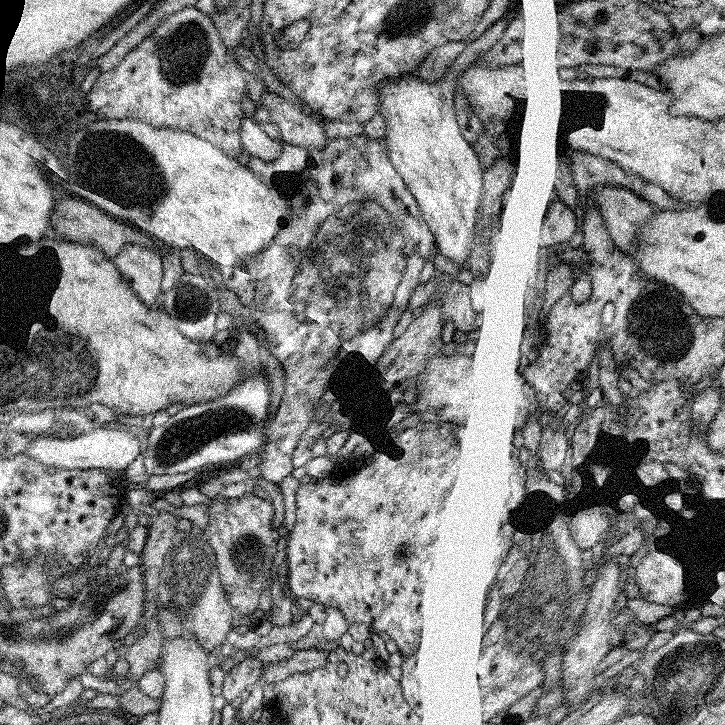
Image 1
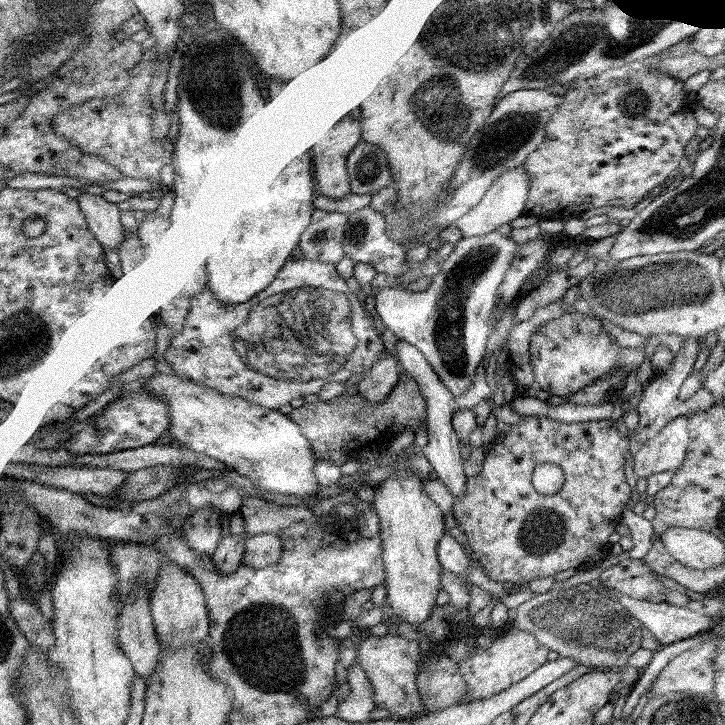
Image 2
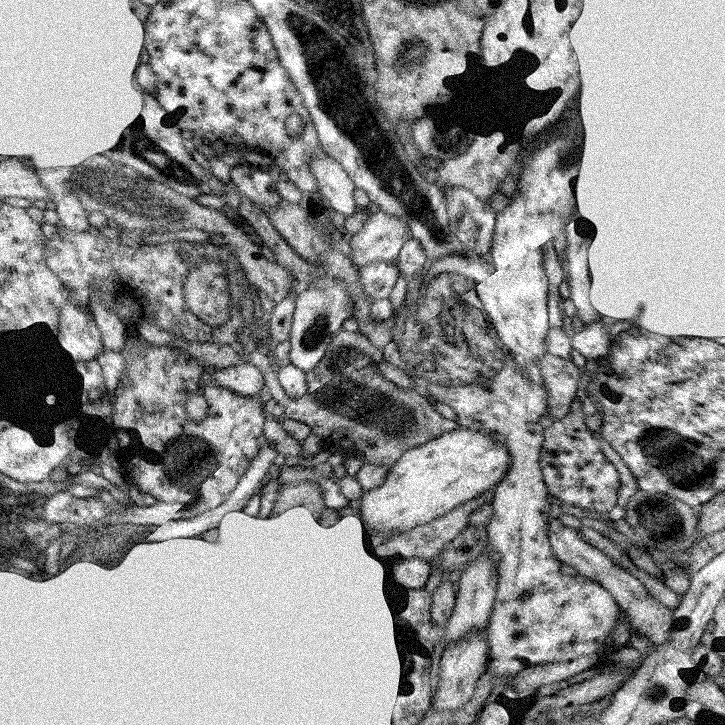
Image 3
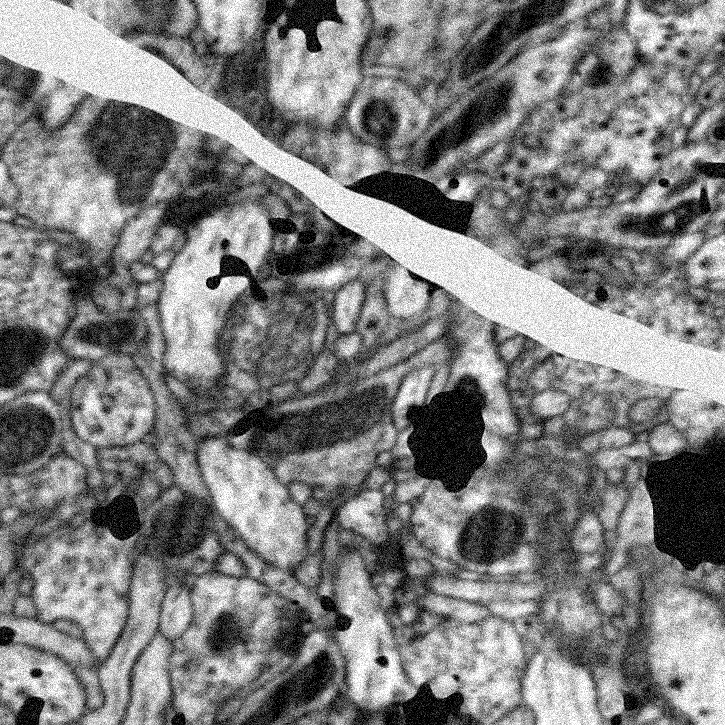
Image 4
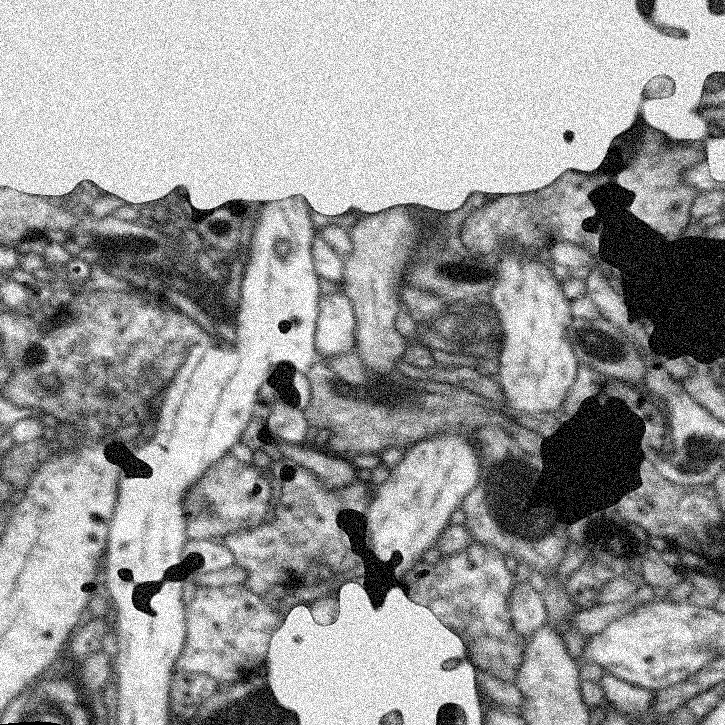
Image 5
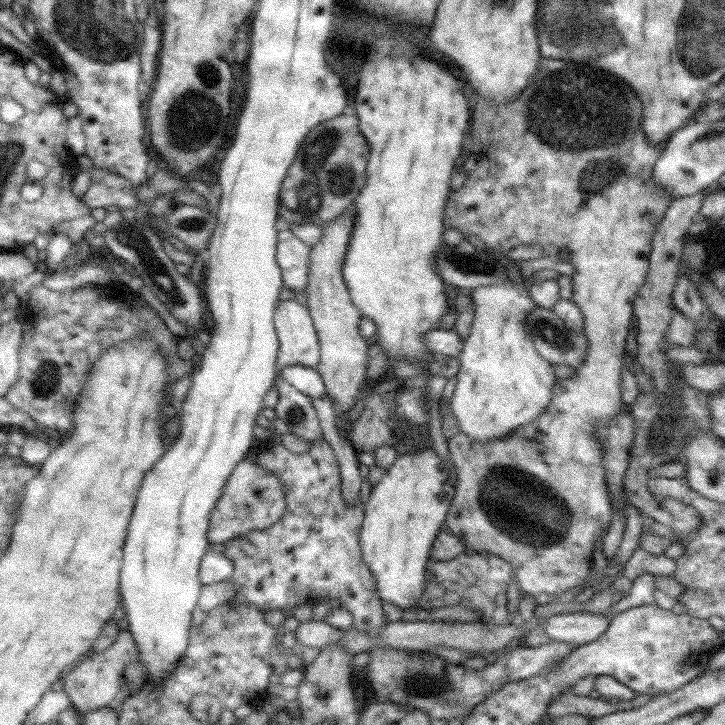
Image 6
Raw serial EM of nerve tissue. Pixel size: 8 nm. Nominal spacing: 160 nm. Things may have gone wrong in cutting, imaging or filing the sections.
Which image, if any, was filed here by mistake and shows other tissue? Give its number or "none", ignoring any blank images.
none

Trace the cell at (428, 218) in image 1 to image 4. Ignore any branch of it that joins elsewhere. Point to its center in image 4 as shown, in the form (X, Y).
(245, 491)

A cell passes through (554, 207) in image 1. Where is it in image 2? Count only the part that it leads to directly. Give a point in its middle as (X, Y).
(204, 529)

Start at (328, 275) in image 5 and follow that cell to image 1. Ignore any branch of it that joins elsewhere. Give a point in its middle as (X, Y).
(100, 450)

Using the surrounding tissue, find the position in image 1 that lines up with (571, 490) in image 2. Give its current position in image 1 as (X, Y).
(357, 568)

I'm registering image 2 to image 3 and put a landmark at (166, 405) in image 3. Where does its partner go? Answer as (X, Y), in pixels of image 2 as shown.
(575, 485)

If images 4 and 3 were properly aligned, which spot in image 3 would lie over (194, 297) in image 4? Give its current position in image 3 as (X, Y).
(521, 344)

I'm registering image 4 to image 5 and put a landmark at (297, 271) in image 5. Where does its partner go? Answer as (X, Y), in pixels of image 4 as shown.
(476, 219)

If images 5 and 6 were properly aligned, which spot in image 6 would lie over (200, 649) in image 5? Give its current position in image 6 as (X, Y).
(207, 674)

